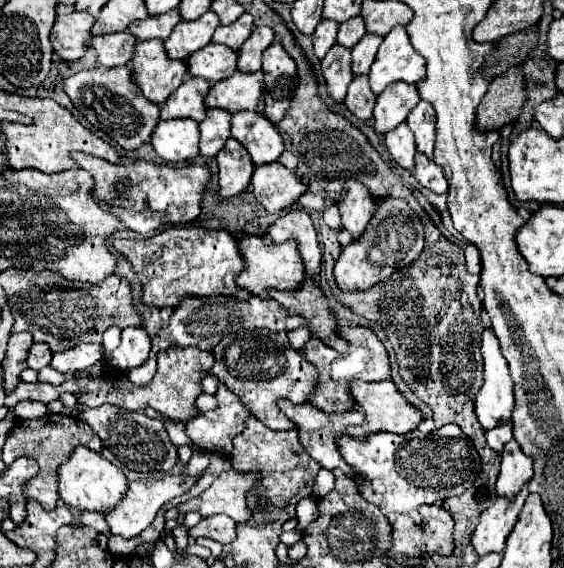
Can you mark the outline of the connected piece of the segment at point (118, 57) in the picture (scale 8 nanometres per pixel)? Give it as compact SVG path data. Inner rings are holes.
M130 32L120 34L106 34L92 40L92 46L98 52L98 64L104 68L126 66L132 60L136 38Z

